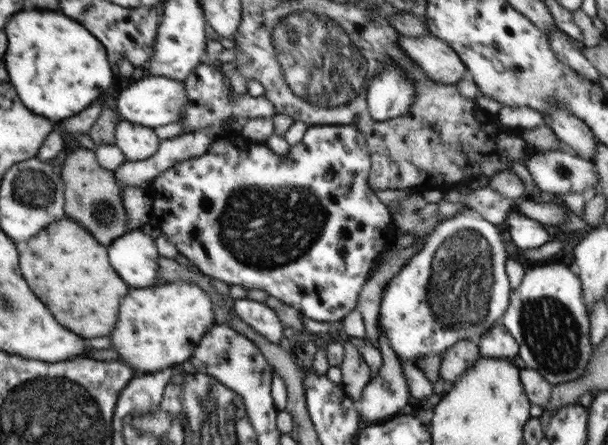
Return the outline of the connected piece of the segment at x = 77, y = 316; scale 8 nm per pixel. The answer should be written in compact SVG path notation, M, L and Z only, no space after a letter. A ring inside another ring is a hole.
M66 214L20 246L20 268L26 282L62 326L84 338L112 334L120 300L129 292L110 266L107 248Z

